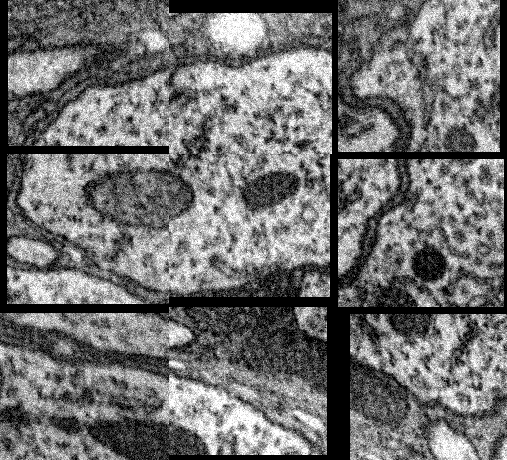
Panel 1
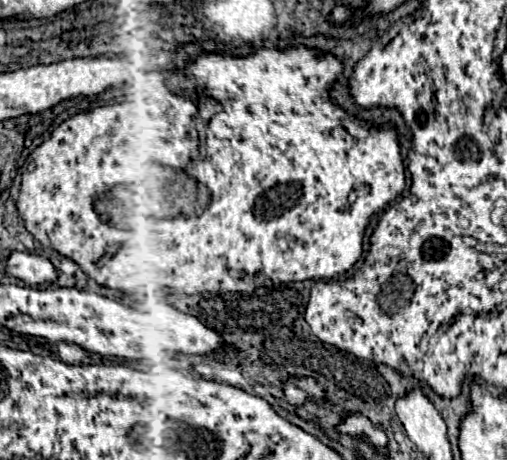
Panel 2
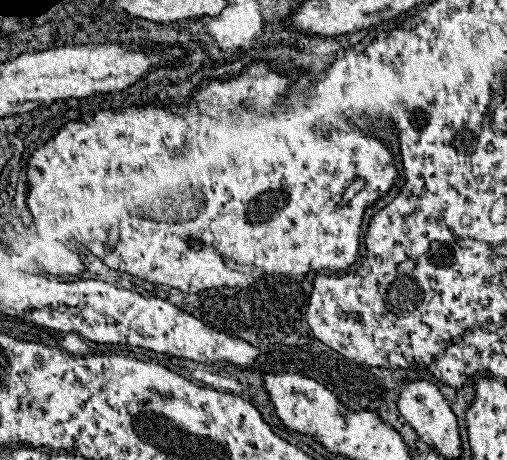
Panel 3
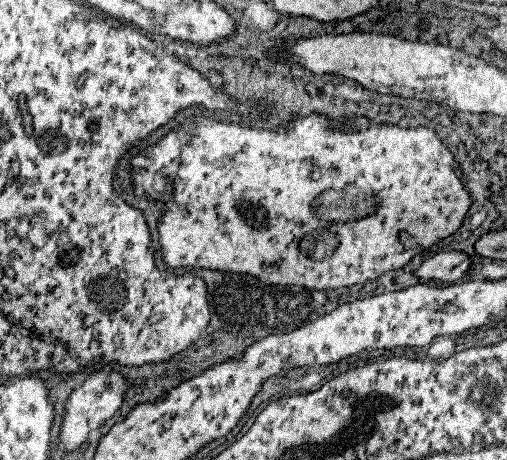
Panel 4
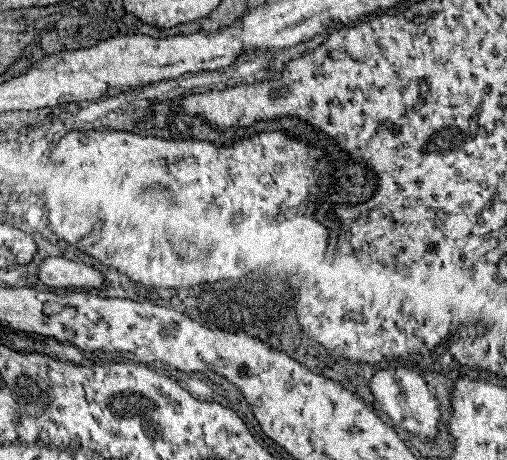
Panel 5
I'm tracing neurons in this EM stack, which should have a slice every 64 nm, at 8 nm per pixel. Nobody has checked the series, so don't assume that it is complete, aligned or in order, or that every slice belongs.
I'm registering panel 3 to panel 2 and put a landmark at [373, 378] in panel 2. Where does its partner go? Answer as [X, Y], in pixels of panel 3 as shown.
[378, 384]

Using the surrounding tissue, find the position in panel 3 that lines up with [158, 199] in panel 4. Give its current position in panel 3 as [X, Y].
[354, 196]

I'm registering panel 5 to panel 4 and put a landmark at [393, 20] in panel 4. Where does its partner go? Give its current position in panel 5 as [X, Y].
[106, 25]

